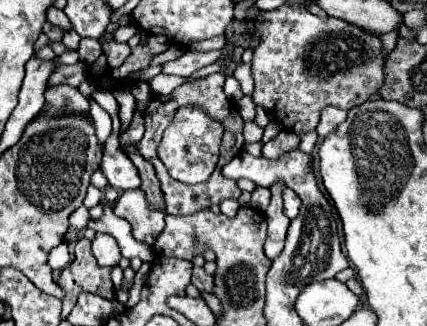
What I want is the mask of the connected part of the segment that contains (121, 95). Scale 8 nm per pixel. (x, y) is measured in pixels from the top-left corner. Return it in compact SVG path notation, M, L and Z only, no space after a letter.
M121 88L121 90L115 90L113 96L117 98L119 106L121 106L121 112L119 112L119 120L121 120L121 128L119 128L119 134L123 134L125 130L129 130L131 126L131 118L133 118L133 108L135 108L135 98L133 94L129 92L129 88Z

